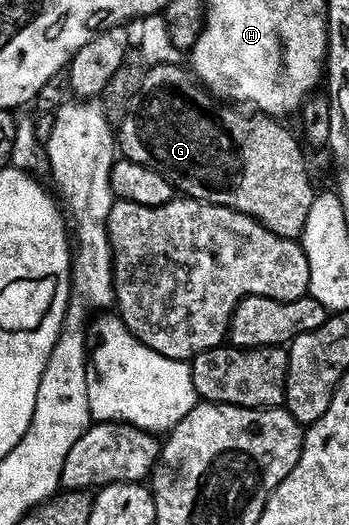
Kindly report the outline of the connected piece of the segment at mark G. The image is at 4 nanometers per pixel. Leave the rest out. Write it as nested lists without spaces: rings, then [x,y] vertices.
[[[157,63],[149,66],[144,72],[144,80],[140,86],[140,92],[136,94],[136,100],[132,102],[132,109],[124,120],[118,124],[118,147],[122,152],[123,158],[130,161],[138,161],[138,165],[146,165],[150,169],[154,169],[158,173],[162,173],[162,177],[166,177],[172,182],[173,188],[181,196],[196,199],[199,203],[213,203],[214,205],[222,205],[234,209],[238,213],[246,213],[250,217],[254,217],[254,221],[258,221],[266,229],[270,229],[270,233],[274,233],[278,237],[286,237],[287,239],[299,240],[304,233],[304,227],[308,224],[310,217],[310,205],[314,198],[314,190],[312,191],[312,179],[308,176],[308,167],[304,164],[304,151],[301,140],[296,139],[283,127],[283,122],[277,121],[271,115],[263,113],[251,113],[247,115],[247,110],[237,110],[235,106],[229,105],[227,102],[221,101],[217,96],[213,95],[207,87],[201,85],[187,70],[183,71],[180,63]]]

